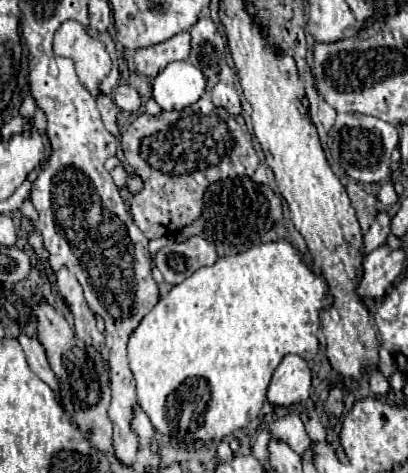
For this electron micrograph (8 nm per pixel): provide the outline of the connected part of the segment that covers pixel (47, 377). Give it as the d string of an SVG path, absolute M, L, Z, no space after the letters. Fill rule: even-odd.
M20 335L18 341L20 341L20 345L22 345L24 353L26 353L26 359L28 359L30 369L56 393L56 399L58 399L58 403L62 405L62 399L60 399L60 381L56 379L54 371L52 371L50 365L48 365L44 347L42 347L36 339L30 339L30 337L26 337L26 335Z

